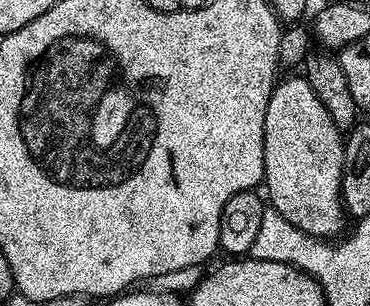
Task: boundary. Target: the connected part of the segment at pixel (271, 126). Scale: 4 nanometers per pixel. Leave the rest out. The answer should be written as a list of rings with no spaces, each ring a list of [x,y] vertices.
[[[299,73],[292,75],[292,79],[276,82],[265,109],[265,195],[274,211],[281,213],[296,232],[304,231],[315,241],[339,237],[344,234],[345,220],[341,193],[345,135],[333,125],[329,109],[321,105],[321,97],[313,93],[307,78]]]

